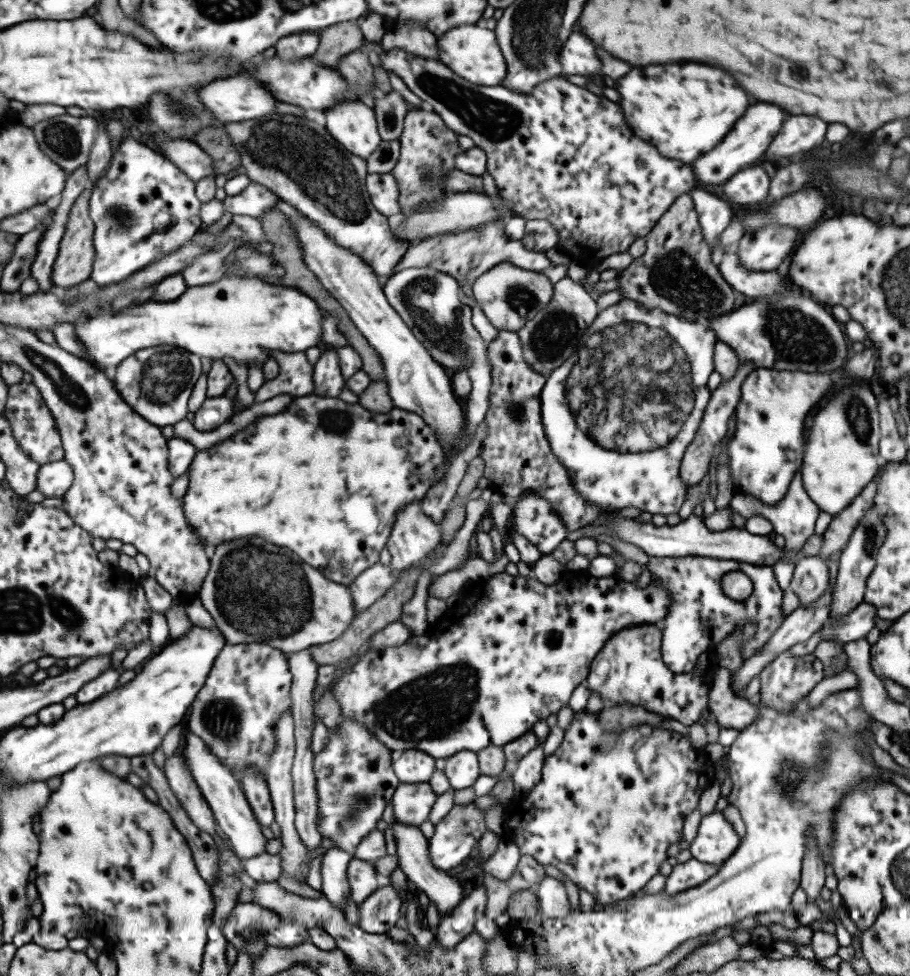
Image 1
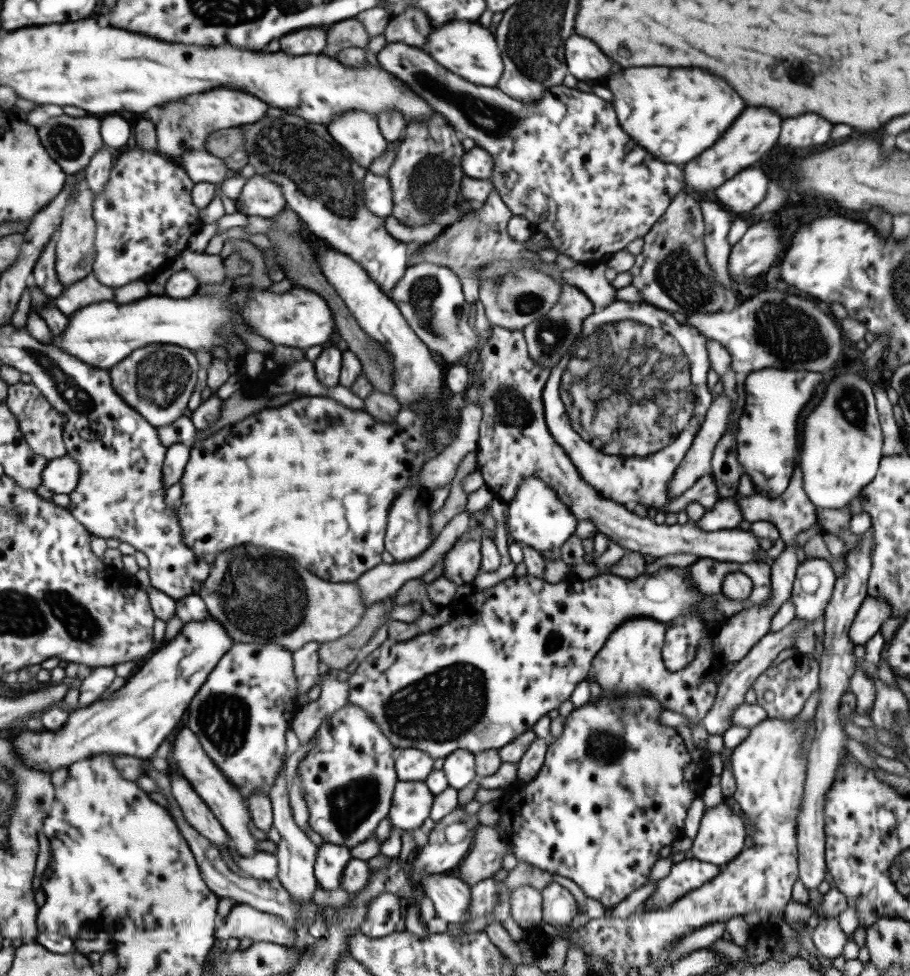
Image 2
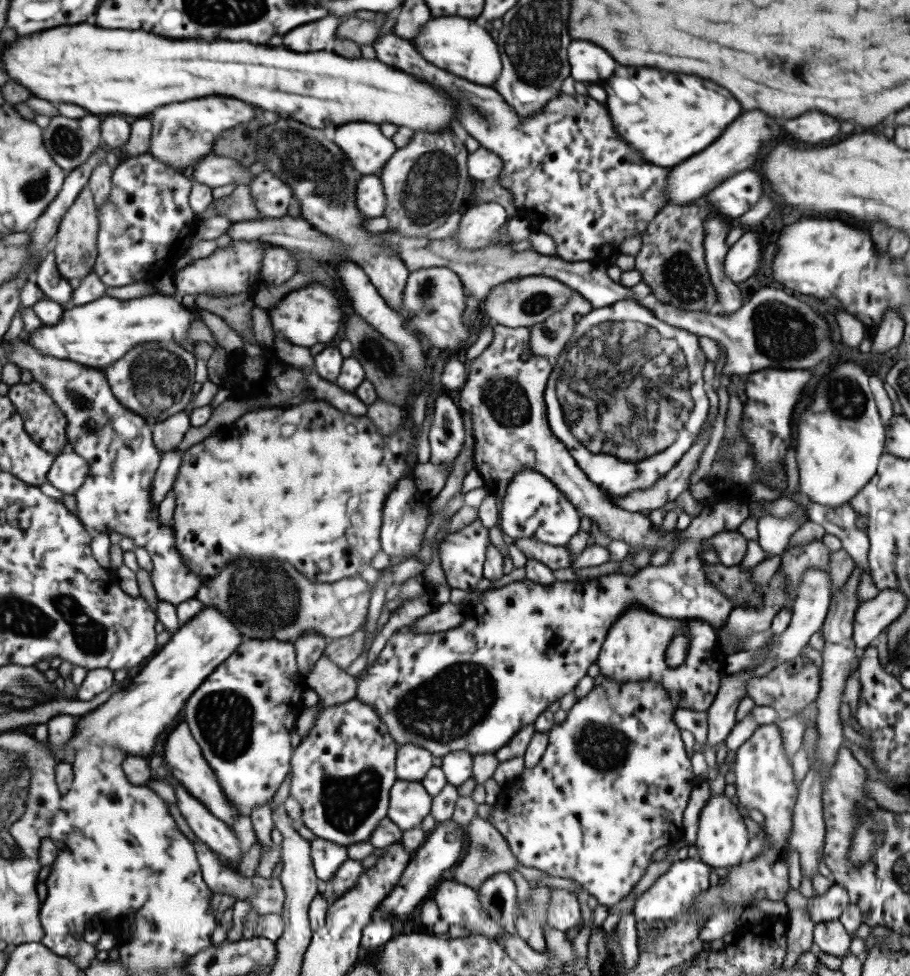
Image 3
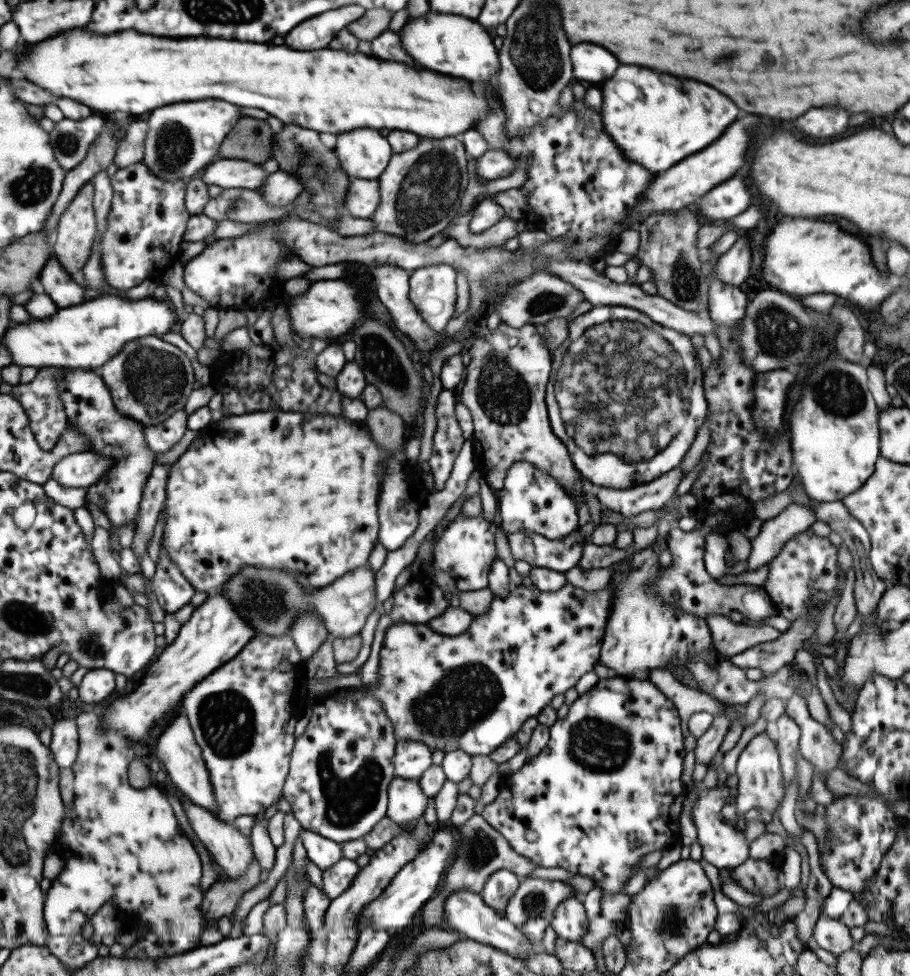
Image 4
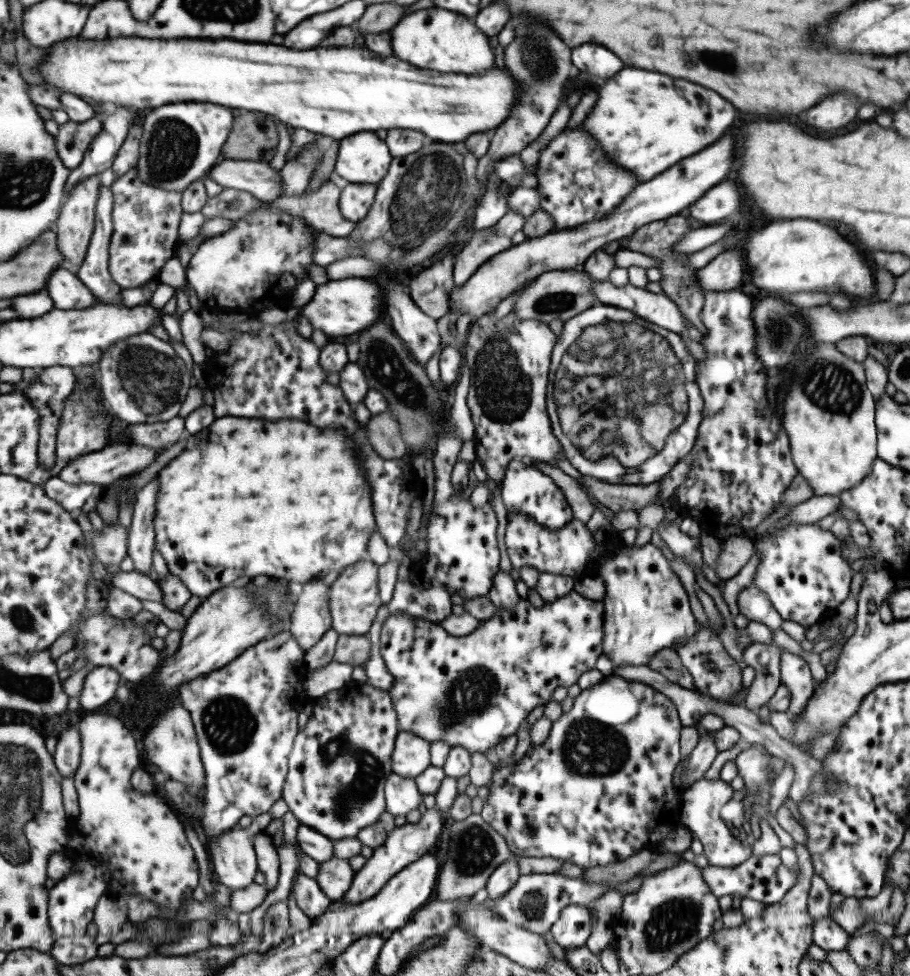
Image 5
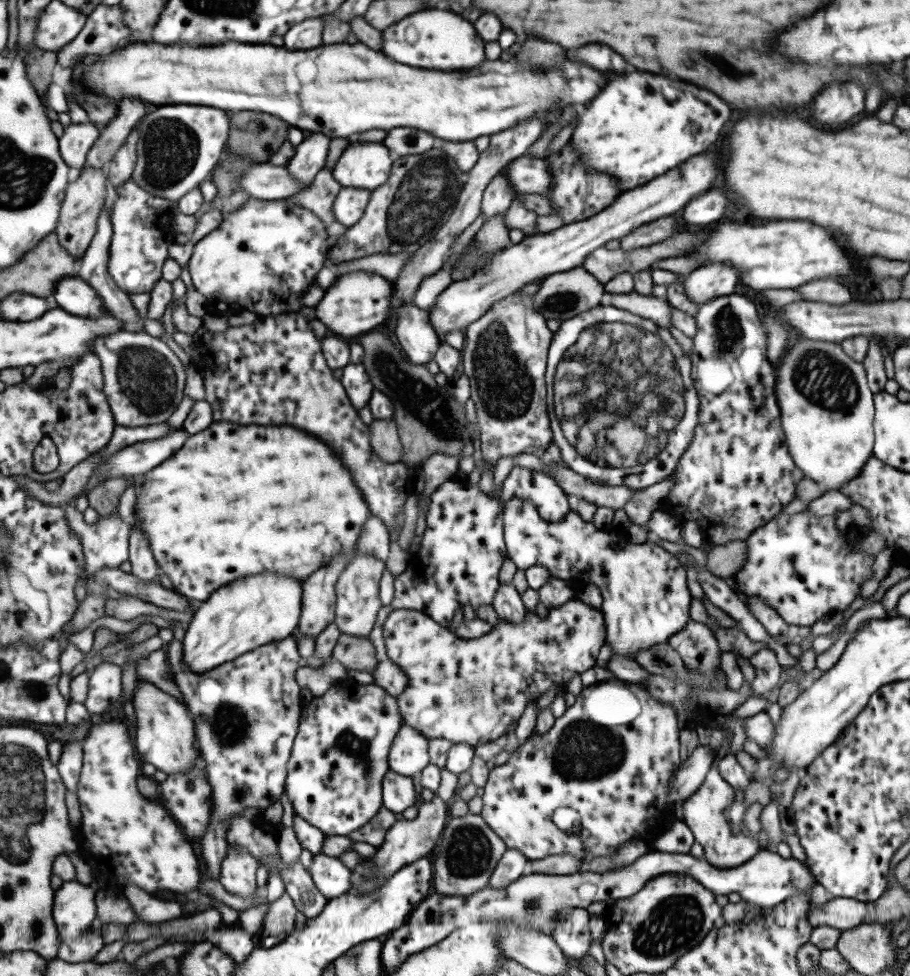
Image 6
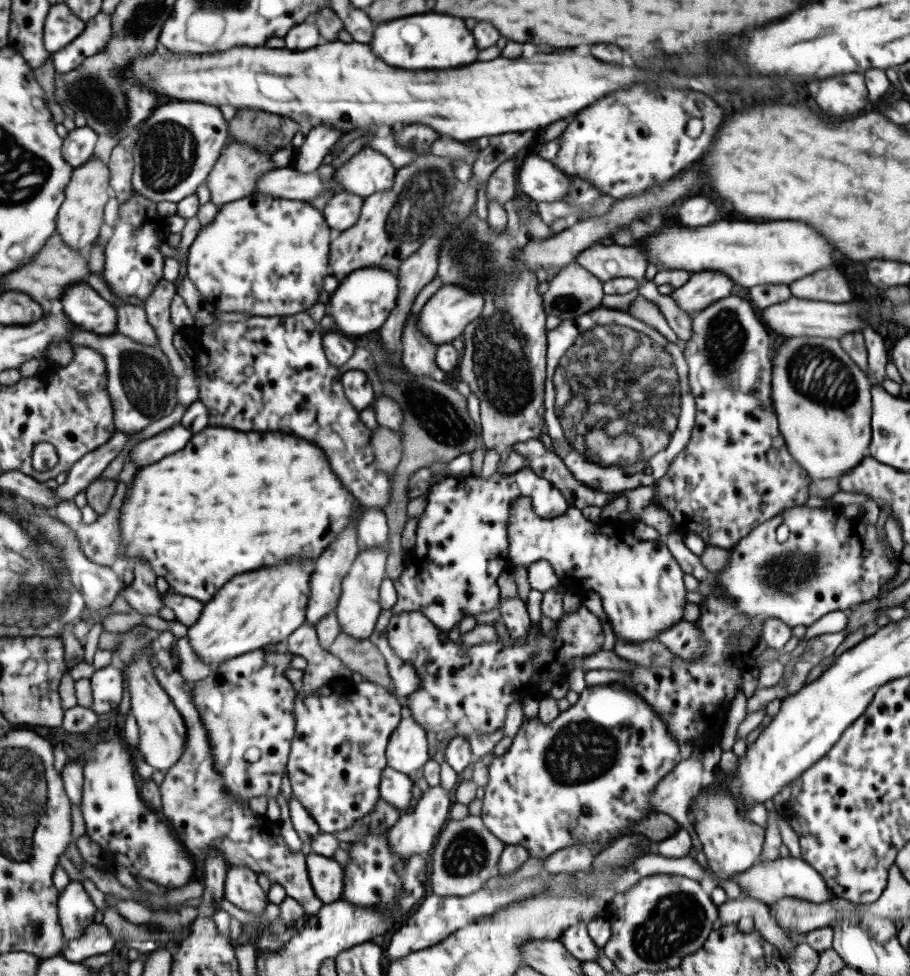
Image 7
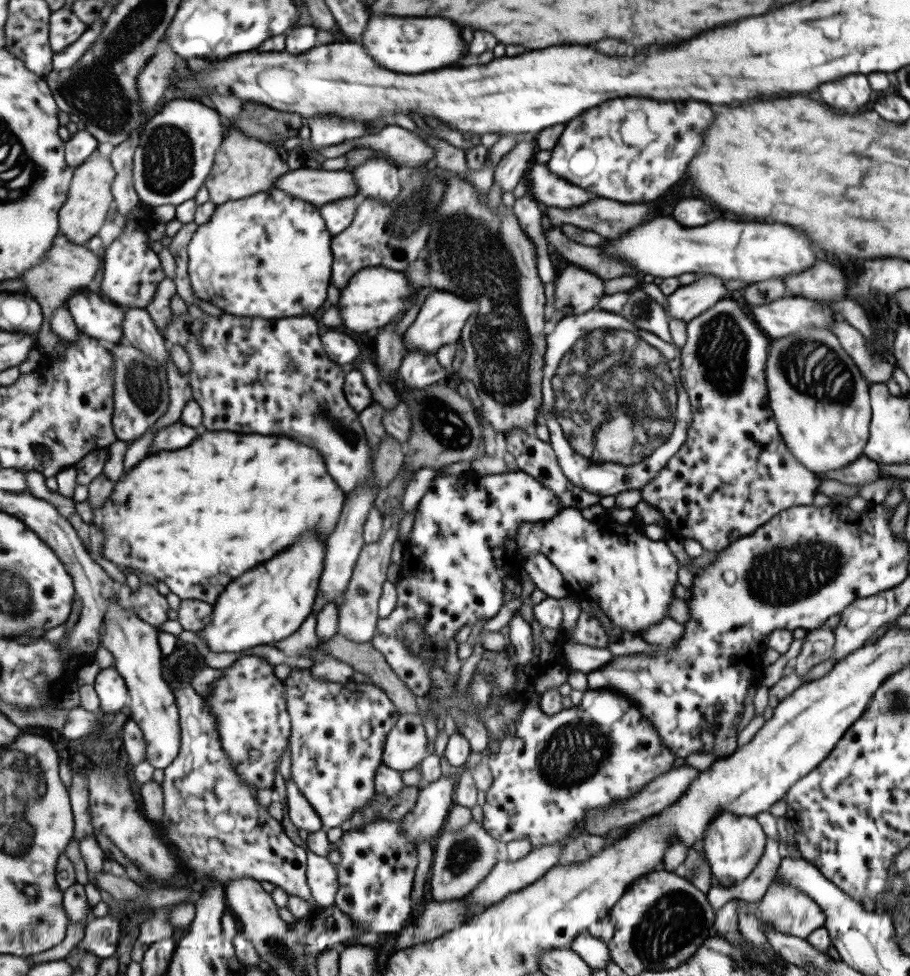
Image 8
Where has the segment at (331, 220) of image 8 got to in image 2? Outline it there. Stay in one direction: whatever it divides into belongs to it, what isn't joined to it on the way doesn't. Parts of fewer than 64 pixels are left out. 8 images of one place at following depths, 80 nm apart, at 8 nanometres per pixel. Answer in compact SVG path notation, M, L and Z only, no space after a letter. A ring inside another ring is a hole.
M367 170L363 186L367 208L382 219L389 216L392 211L392 190L387 177L373 174Z

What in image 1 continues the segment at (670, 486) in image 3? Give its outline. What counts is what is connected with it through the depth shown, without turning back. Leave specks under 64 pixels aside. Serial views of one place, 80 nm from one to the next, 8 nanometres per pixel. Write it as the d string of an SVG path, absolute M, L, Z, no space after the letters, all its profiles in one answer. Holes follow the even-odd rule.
M741 362L738 364L735 374L726 381L721 381L715 390L710 392L710 398L703 411L703 418L700 418L697 430L688 447L684 450L679 466L679 479L682 480L684 487L692 487L697 484L705 474L709 474L709 461L713 454L713 445L725 437L727 430L727 420L734 413L735 406L740 398L740 384L747 374L751 373L753 366L751 362Z

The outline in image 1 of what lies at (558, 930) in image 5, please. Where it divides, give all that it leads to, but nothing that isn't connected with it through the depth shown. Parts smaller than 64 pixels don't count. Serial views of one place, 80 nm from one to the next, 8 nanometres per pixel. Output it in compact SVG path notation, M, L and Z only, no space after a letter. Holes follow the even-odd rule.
M545 876L539 882L536 898L543 918L557 918L567 914L569 904L563 884Z

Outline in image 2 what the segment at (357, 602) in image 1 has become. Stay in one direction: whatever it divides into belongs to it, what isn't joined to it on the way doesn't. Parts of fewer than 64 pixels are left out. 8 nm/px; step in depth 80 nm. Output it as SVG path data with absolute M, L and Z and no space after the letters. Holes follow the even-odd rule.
M467 510L461 511L456 514L448 523L445 524L443 529L437 534L435 540L429 545L419 556L405 561L393 562L391 564L379 563L375 564L373 568L366 570L360 574L355 580L354 584L359 589L360 599L365 605L369 607L373 602L381 601L390 594L394 594L407 580L418 578L425 572L429 571L437 560L442 560L444 552L451 548L451 545L464 533L468 528L469 515Z

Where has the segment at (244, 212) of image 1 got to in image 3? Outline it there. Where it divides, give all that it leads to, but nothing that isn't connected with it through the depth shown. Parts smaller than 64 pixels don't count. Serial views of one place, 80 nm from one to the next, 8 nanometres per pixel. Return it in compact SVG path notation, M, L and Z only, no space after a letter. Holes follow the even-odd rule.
M261 171L248 182L248 193L262 216L281 218L291 200L291 189L268 171Z

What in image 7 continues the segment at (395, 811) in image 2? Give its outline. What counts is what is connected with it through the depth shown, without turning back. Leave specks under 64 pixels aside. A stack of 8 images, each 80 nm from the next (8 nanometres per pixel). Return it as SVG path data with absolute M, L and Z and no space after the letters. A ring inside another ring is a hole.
M385 767L380 774L379 796L395 809L406 809L413 803L411 797L412 781L409 776Z

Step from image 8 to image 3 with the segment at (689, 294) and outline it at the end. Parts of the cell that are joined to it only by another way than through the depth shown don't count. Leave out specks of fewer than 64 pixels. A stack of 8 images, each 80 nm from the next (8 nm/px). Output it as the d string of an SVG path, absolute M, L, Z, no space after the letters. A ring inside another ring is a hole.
M745 232L735 244L728 247L723 262L725 276L732 282L743 282L751 274L755 274L761 258L763 246L759 244L759 236L755 232Z

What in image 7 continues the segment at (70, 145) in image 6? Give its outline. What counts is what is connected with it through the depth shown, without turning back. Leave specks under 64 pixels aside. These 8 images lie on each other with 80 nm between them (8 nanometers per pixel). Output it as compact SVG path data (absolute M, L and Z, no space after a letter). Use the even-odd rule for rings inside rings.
M89 126L70 131L69 136L64 138L65 160L75 169L87 164L95 152L97 135Z

